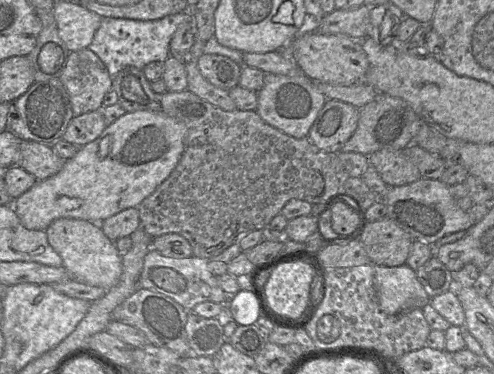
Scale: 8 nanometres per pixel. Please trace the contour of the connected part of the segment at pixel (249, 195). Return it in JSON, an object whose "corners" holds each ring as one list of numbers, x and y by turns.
{"corners":[[126,67,122,69,112,80,112,89,118,96,118,102,127,113,141,110,149,110,162,112,184,123,186,134,184,136,184,151,179,159,178,164,171,174,156,188,156,190,145,198,136,208,139,212,140,226,152,238,166,234,178,233,185,237,190,243,193,256,200,258,210,258,221,253,223,250,237,242,244,234,253,230,262,230,268,226,271,219,281,213,284,205,291,199,300,199,314,204,324,203,331,195,341,190,341,182,343,179,334,170,334,158,317,146,315,146,308,137,296,139,284,132,272,127,266,123,256,111,225,111,206,100,201,99,189,90,183,91,167,91,165,93,156,93,151,88,151,82,147,80,142,70,135,67]]}

